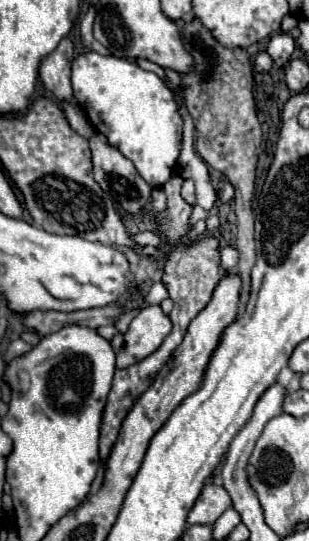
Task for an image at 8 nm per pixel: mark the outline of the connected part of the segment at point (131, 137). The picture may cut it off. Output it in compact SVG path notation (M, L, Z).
M89 51L73 61L71 83L73 93L93 127L133 161L137 173L151 187L161 187L161 183L173 179L183 143L183 117L175 93L163 79L127 59L113 55L103 57Z

